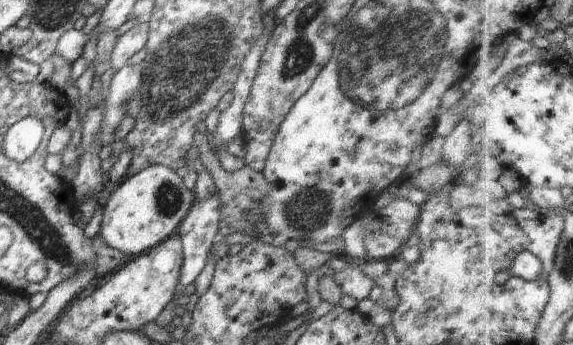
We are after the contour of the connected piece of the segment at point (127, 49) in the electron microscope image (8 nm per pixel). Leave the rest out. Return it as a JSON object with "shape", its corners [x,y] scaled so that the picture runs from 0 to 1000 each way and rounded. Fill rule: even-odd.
{"shape":[[[243,64],[220,96],[213,99],[195,145],[195,162],[192,168],[194,206],[202,209],[215,191],[220,191],[222,177],[253,136],[257,116],[258,64]]]}

